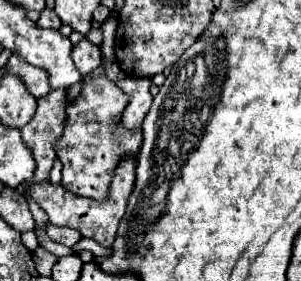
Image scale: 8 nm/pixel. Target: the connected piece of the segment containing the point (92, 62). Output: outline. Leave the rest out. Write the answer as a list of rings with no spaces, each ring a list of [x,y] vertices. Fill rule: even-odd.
[[[82,38],[74,48],[72,48],[72,60],[82,76],[94,72],[102,62],[100,62],[100,48],[90,44],[86,38]]]

